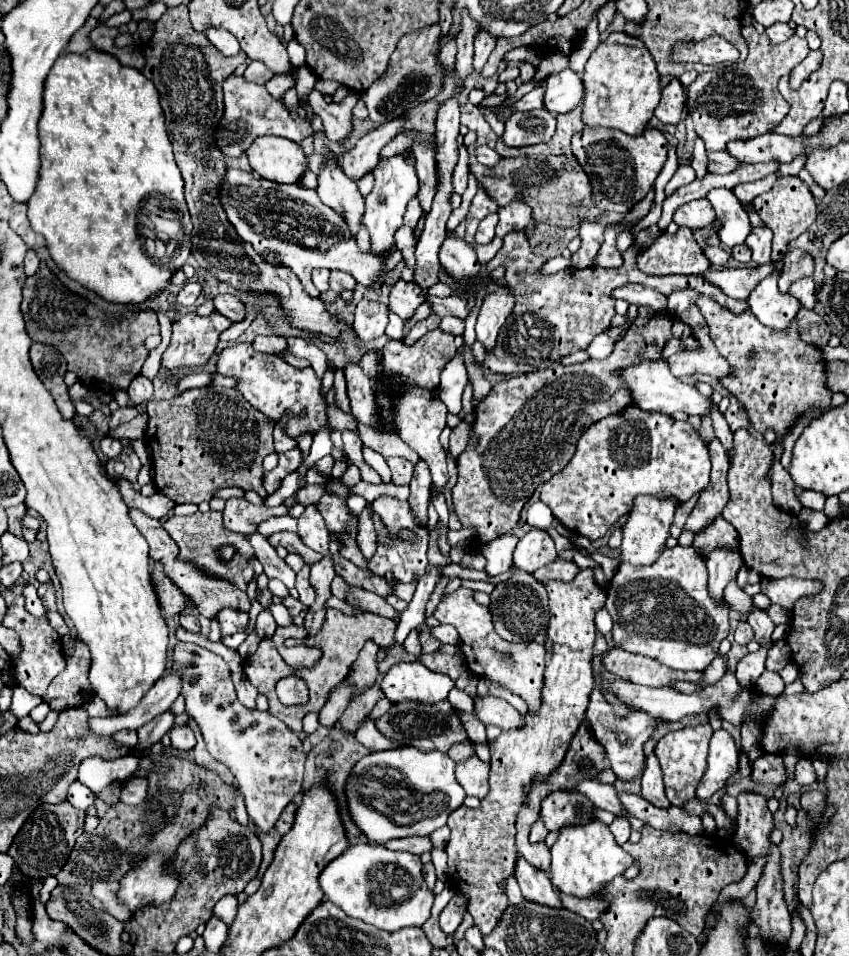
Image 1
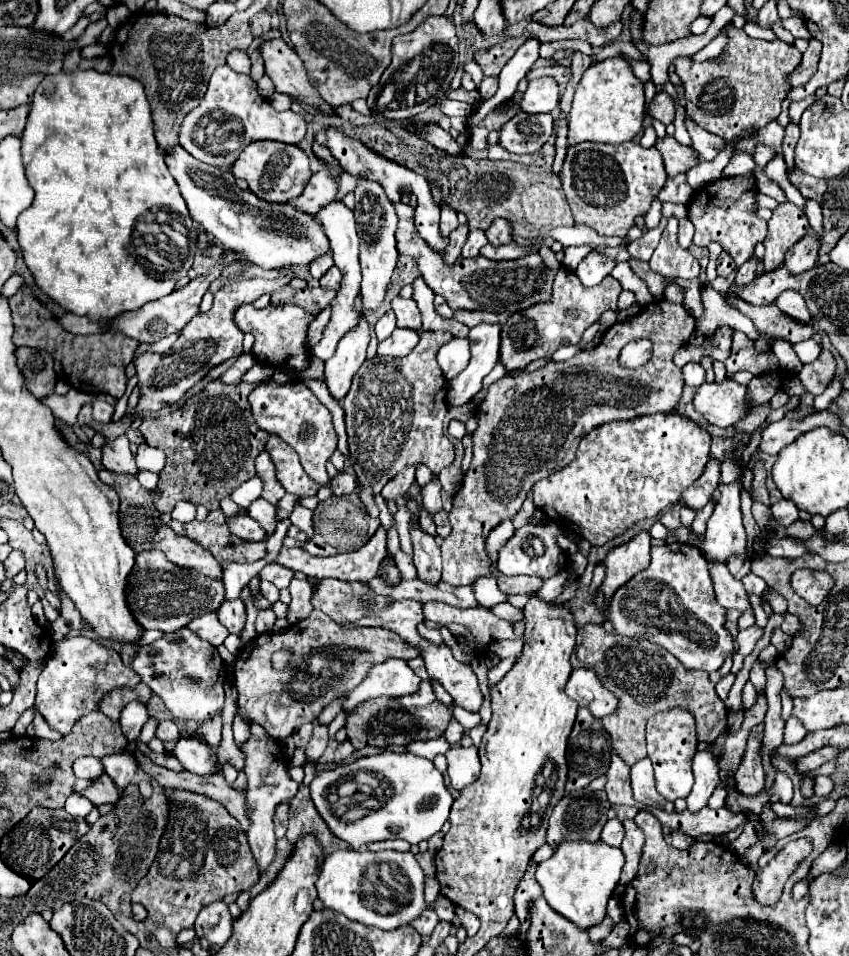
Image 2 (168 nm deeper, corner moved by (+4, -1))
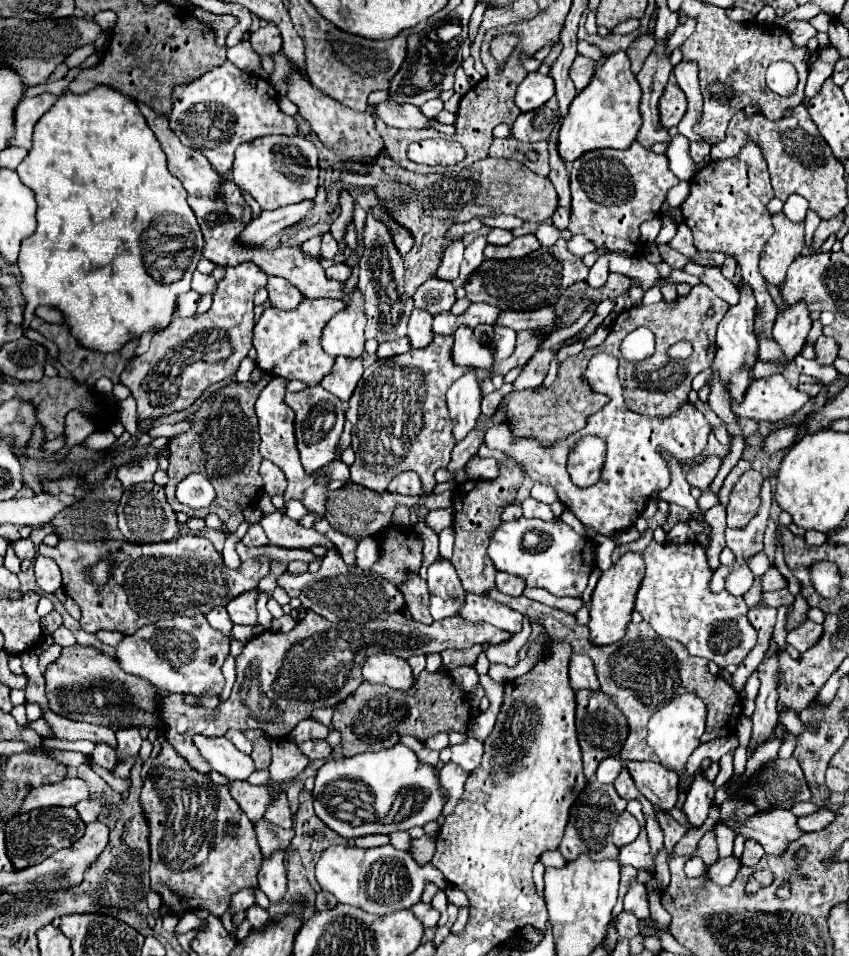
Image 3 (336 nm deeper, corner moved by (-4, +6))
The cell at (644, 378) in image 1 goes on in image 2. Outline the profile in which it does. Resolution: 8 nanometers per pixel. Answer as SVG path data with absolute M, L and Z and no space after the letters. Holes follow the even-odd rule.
M726 379L724 383L700 385L692 397L692 405L710 425L724 429L746 415L744 397L746 385L738 385Z

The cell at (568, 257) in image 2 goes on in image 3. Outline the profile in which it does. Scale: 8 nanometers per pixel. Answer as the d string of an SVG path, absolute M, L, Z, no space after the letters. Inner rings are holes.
M634 142L628 150L598 150L588 152L582 160L576 160L570 166L570 188L572 188L572 216L568 230L572 234L586 236L596 248L604 246L608 252L620 252L622 256L634 256L642 252L640 242L640 224L658 216L666 192L676 186L680 180L668 168L668 158L664 154L654 154L652 150L642 148Z

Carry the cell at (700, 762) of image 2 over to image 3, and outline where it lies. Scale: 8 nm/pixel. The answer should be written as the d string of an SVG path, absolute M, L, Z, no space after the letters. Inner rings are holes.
M698 770L694 776L694 784L690 786L686 794L686 802L682 806L684 816L688 818L688 824L694 828L700 828L704 820L708 818L708 810L714 798L714 784L702 778L704 770Z

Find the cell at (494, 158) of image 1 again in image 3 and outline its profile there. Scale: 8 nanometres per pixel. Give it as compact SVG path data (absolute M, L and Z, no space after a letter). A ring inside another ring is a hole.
M386 100L374 106L374 114L392 128L428 128L430 118L422 116L412 104L398 104L394 100Z

